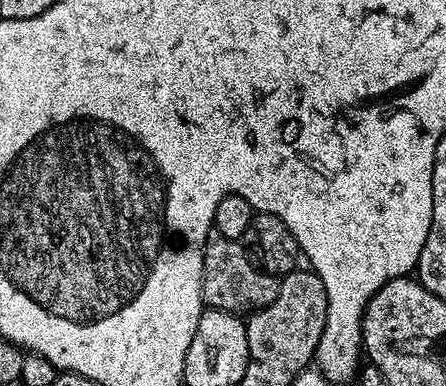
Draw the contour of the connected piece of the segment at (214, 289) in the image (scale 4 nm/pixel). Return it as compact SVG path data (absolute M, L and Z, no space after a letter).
M211 229L202 247L202 299L209 308L235 315L249 315L276 299L280 281L254 264L242 241L229 241Z

